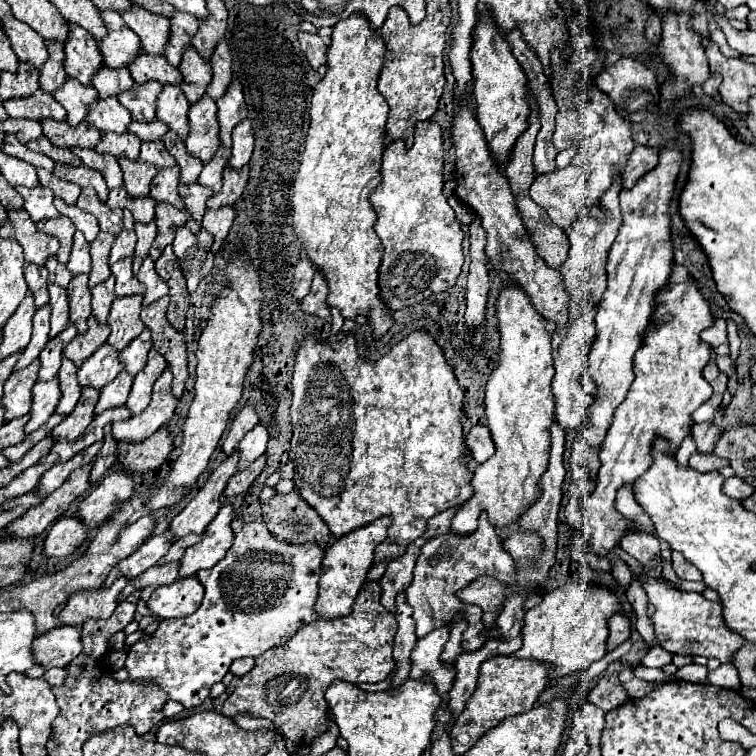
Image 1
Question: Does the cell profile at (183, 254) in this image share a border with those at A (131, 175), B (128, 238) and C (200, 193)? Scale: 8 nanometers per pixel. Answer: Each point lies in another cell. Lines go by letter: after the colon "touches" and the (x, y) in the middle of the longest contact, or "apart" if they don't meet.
A: apart
B: apart
C: touches (192, 231)

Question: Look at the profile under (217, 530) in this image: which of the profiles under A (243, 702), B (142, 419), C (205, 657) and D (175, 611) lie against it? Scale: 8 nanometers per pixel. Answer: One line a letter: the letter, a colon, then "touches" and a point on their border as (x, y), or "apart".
A: apart
B: apart
C: touches (219, 559)
D: touches (187, 576)

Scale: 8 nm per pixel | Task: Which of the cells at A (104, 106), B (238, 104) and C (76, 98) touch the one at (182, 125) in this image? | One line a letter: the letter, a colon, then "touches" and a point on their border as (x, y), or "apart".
A: apart
B: apart
C: apart

